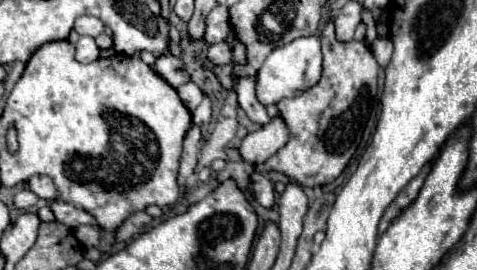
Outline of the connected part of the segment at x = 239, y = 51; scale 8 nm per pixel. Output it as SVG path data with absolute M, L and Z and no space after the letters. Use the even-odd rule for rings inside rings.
M234 30L228 32L226 42L232 48L232 62L234 64L246 64L246 46L236 38L236 32Z

